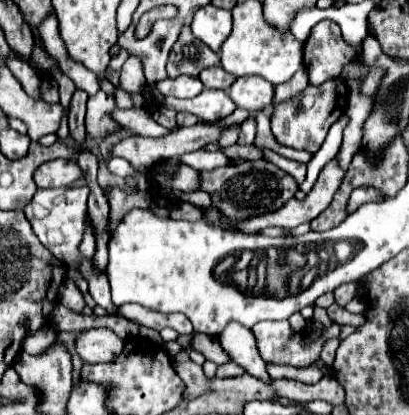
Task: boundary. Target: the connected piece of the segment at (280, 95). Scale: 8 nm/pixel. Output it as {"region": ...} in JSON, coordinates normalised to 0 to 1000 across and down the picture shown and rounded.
{"region":[[[731,166],[731,176],[721,176],[721,186],[716,186],[711,195],[702,195],[702,200],[692,200],[692,205],[677,205],[677,210],[672,210],[667,248],[663,248],[663,258],[653,258],[653,263],[648,263],[648,272],[653,272],[653,277],[663,277],[663,267],[667,267],[667,258],[672,258],[672,253],[697,248],[697,243],[707,243],[707,239],[726,234],[726,229],[731,229],[751,205],[756,205],[756,195],[751,195],[751,176],[741,176],[741,166]]]}

